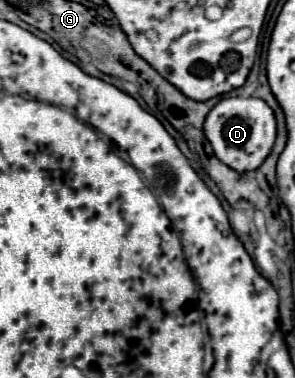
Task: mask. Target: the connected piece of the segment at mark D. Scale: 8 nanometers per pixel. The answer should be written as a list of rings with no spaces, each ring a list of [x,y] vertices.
[[[226,97],[206,115],[204,135],[216,157],[238,173],[258,169],[268,157],[276,139],[276,119],[266,101],[256,97]]]

